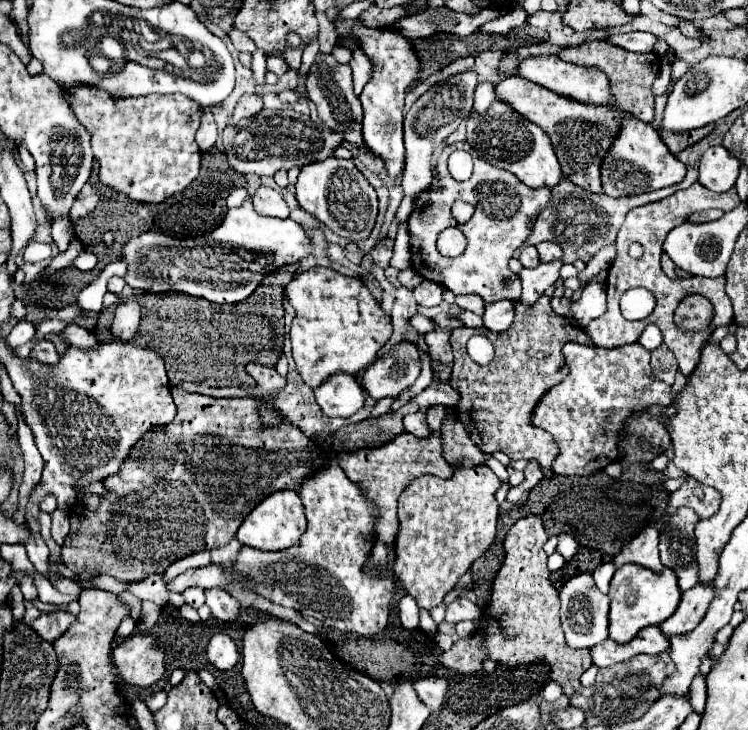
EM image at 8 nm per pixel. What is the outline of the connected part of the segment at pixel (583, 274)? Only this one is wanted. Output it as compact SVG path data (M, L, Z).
M607 244L607 246L603 246L603 248L601 248L601 250L587 262L585 270L579 272L577 278L579 278L581 289L585 287L589 278L597 276L601 270L607 270L607 268L613 264L615 256L617 256L617 248L615 248L615 244Z

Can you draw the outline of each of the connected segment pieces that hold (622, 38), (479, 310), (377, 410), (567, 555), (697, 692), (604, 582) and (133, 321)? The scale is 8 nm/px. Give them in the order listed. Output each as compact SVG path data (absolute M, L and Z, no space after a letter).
M631 32L631 34L611 34L605 40L607 44L615 44L629 52L651 52L655 44L655 36L647 32Z
M457 296L455 304L461 310L469 310L469 312L473 312L477 316L483 316L483 312L485 312L485 302L481 300L481 296Z
M395 396L377 401L376 405L374 406L369 416L367 416L367 418L376 418L383 415L384 413L389 412L389 408L391 404L393 404L393 400L396 400L397 398L398 396Z
M561 534L559 536L559 544L557 544L557 552L565 558L565 562L569 562L575 556L575 552L577 552L575 538L569 536L569 534Z
M701 674L695 676L689 694L691 694L689 702L691 702L691 706L693 706L693 712L701 714L701 712L705 710L705 678L703 678Z
M601 564L601 566L593 572L593 578L595 578L595 582L597 582L597 588L599 588L603 594L607 594L609 582L611 582L613 574L615 574L613 564Z
M135 300L123 302L115 308L113 334L121 340L131 340L139 328L139 304Z

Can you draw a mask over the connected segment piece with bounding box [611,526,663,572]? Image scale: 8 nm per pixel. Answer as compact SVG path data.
M645 526L631 542L627 542L621 552L617 556L613 556L613 564L615 568L621 568L623 564L639 564L645 568L651 568L653 572L661 572L663 564L659 560L659 532L655 530L655 526Z

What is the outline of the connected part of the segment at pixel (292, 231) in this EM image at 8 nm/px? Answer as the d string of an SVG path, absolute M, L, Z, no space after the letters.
M247 198L239 208L229 208L225 220L211 232L193 238L171 238L163 232L145 232L135 238L129 238L121 248L121 258L127 264L127 274L123 276L127 286L149 292L149 294L163 294L163 292L183 292L189 296L199 296L209 302L217 304L235 304L253 294L253 290L261 284L261 280L277 270L283 264L299 262L313 250L305 230L293 222L291 218L277 220L269 216L261 216L255 212L251 198Z

